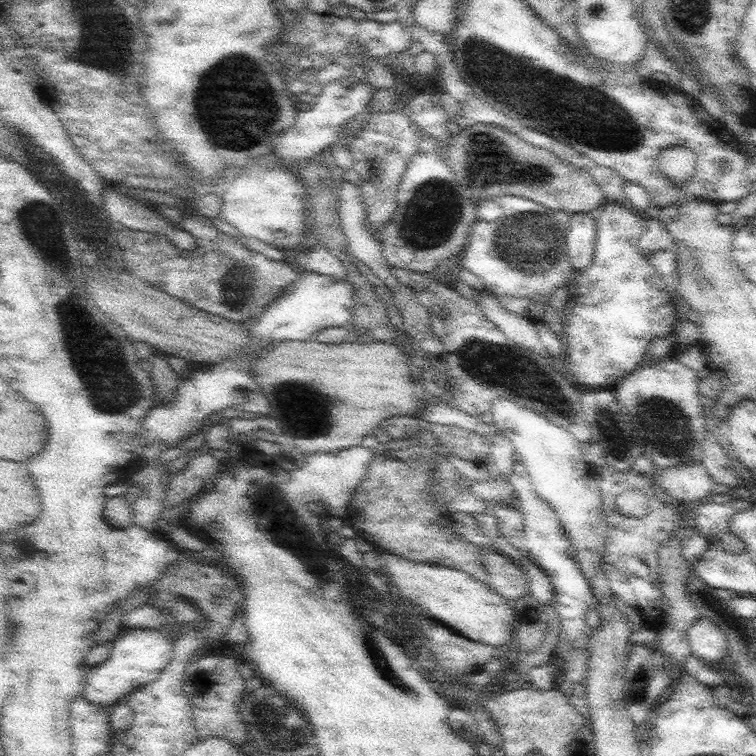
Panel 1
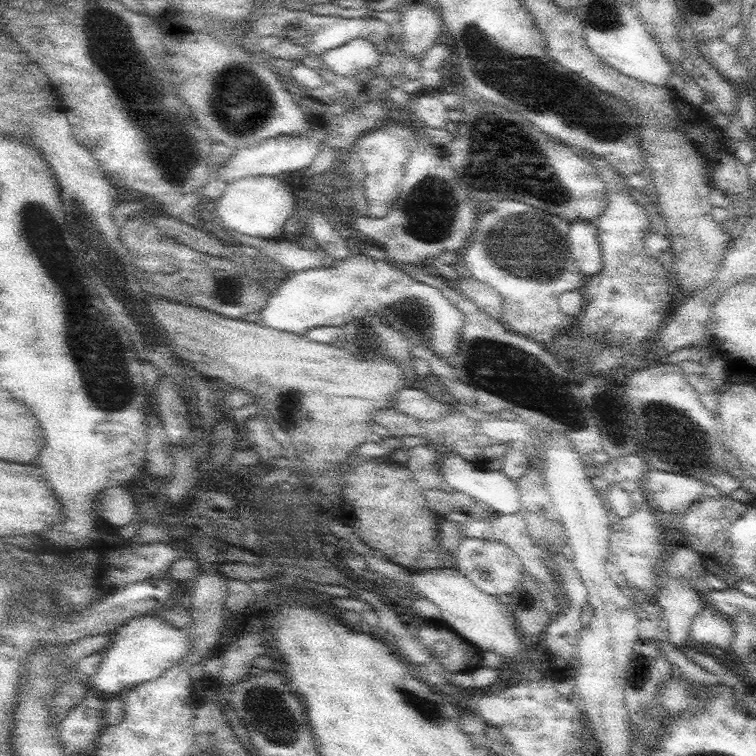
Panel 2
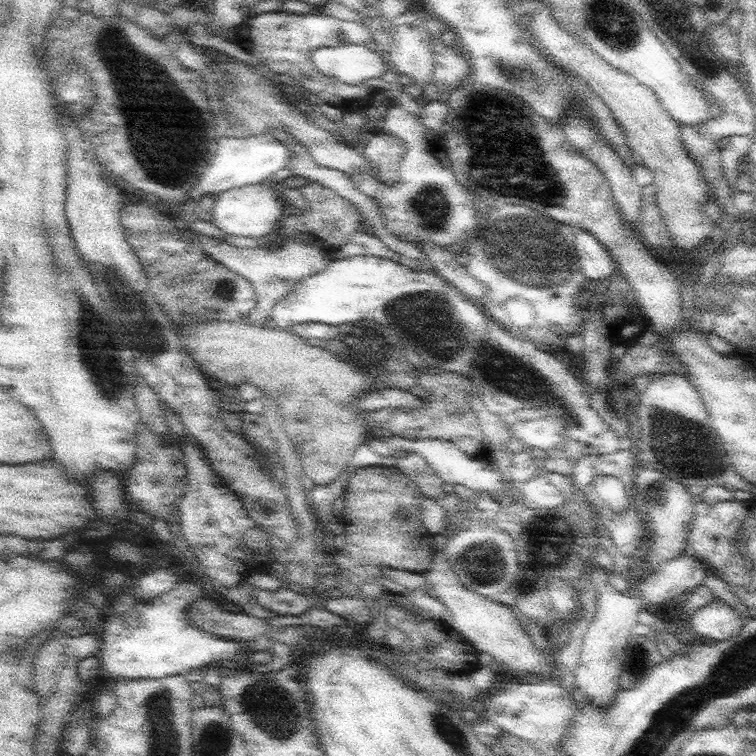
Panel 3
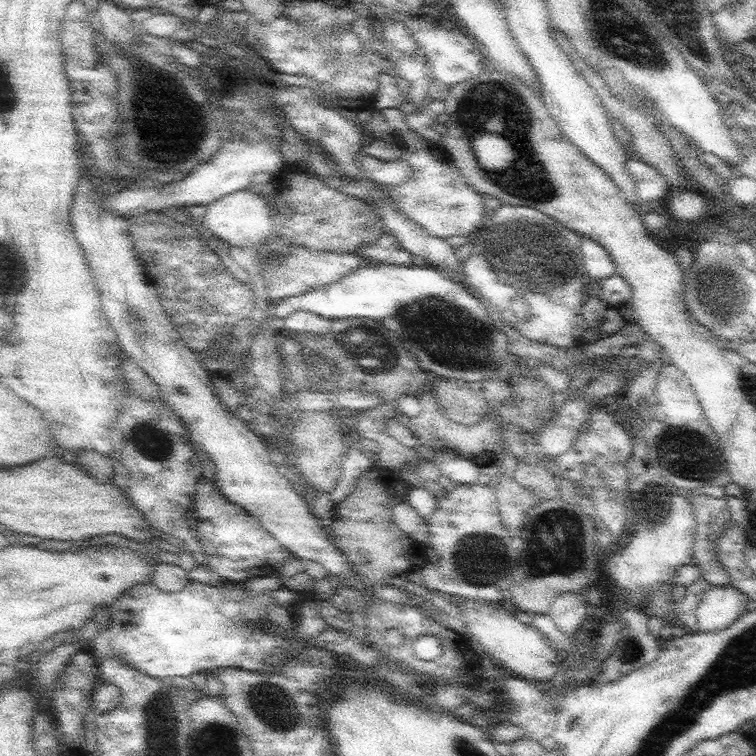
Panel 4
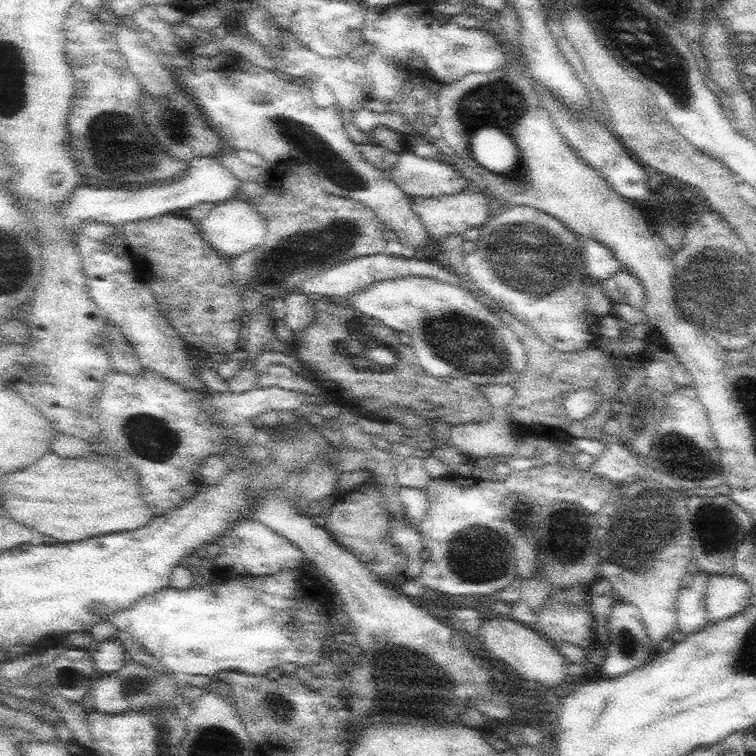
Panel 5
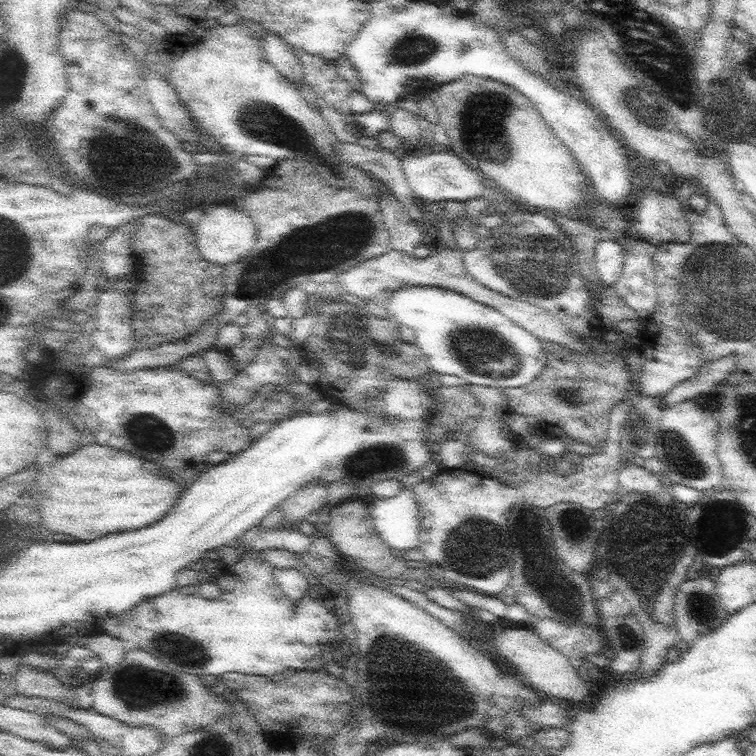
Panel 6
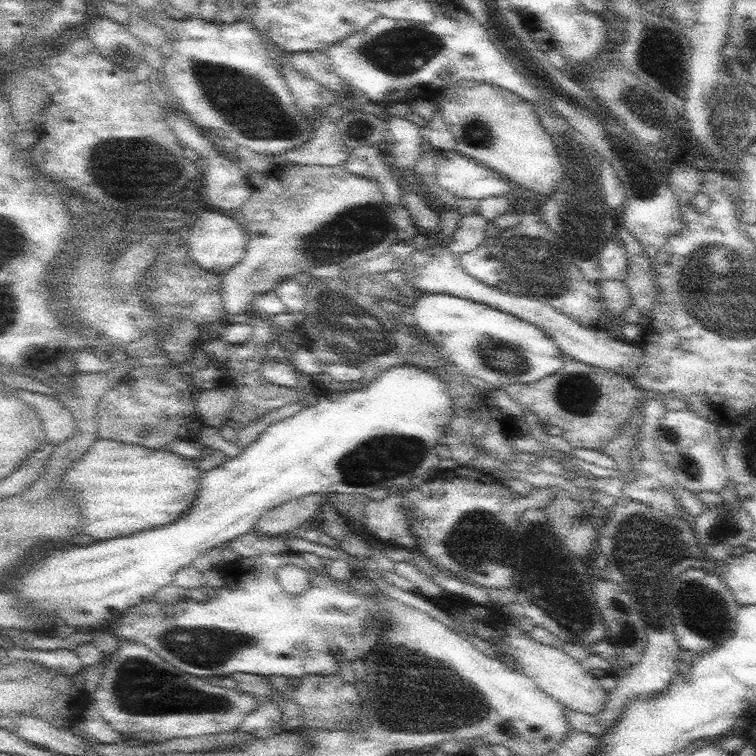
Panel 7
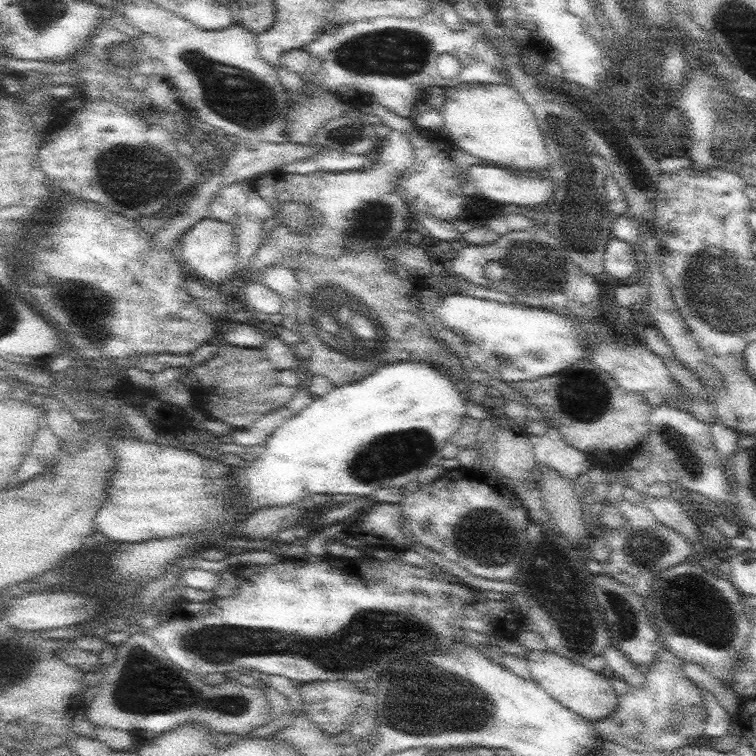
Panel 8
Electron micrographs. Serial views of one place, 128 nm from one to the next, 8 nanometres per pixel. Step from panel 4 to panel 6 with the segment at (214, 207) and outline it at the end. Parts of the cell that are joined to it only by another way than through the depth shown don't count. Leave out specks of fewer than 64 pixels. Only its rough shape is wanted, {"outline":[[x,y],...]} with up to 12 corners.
{"outline":[[240,204],[208,210],[193,228],[199,253],[226,267],[257,239]]}

